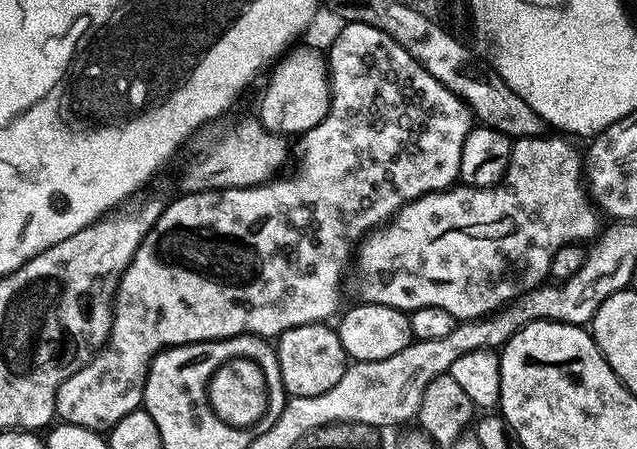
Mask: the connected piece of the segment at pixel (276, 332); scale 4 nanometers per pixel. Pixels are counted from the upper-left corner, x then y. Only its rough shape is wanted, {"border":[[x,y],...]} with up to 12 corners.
{"border":[[344,23],[295,180],[164,207],[55,391],[109,430],[178,344],[330,321],[471,109]]}

